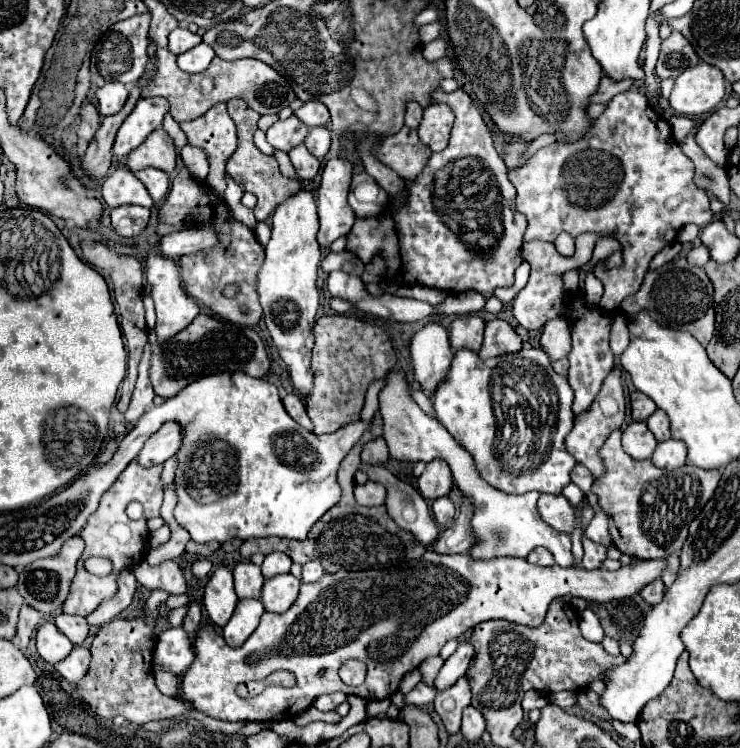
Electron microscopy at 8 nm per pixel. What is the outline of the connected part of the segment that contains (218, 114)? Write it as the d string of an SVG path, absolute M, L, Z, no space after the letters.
M226 103L214 105L214 107L212 107L210 111L206 111L202 117L196 117L196 119L192 119L192 121L182 121L180 127L182 127L182 131L186 133L190 145L204 149L204 153L206 153L206 157L208 157L208 163L210 163L210 173L208 173L208 177L206 177L206 183L214 189L214 193L216 193L218 197L224 197L224 189L226 189L224 165L226 165L226 159L236 151L236 145L238 145L236 125L234 125L232 117L230 117L228 111L226 111Z

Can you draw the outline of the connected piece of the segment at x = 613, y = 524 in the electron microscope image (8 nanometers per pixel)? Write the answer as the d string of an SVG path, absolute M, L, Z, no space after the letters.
M622 431L610 433L600 449L600 457L606 473L592 485L592 493L598 495L598 507L608 517L612 543L628 557L636 559L660 559L682 549L690 521L702 511L706 501L718 487L720 473L684 465L674 471L658 469L650 459L634 461L624 453L620 445Z

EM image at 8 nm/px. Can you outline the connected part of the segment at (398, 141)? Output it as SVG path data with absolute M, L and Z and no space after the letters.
M402 127L400 133L382 137L376 157L402 179L414 179L430 159L432 151L420 143L416 129Z

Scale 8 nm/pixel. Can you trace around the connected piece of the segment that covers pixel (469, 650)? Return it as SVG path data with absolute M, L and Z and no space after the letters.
M464 639L464 641L458 645L458 649L454 651L454 655L450 655L450 657L444 661L442 669L438 671L438 675L436 675L436 679L434 679L434 687L436 687L438 693L446 691L450 685L454 685L460 677L466 675L466 669L468 669L468 665L470 665L472 655L474 655L474 647L468 643L468 639Z

